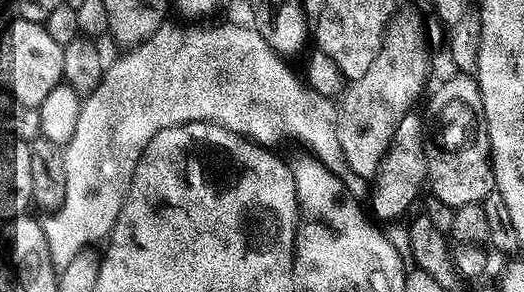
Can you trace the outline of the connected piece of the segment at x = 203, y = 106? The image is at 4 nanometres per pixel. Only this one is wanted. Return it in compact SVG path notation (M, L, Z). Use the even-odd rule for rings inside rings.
M165 23L157 31L153 31L153 35L149 39L145 39L140 45L132 45L123 53L115 62L108 64L103 70L103 78L101 83L92 91L83 97L83 106L81 107L81 115L77 118L77 131L73 131L73 139L69 139L69 143L64 148L65 155L65 199L59 204L58 209L50 210L45 217L42 218L43 234L45 235L45 243L49 251L49 259L56 270L63 270L77 255L81 255L84 250L98 246L110 233L113 223L117 219L117 215L123 206L123 200L127 197L127 192L131 186L131 180L135 174L137 163L141 159L141 155L145 151L145 147L149 147L149 139L153 139L153 135L157 135L157 131L161 131L165 127L177 127L185 123L193 123L194 121L212 121L221 127L225 127L234 133L240 133L243 137L248 137L251 141L256 141L259 145L275 147L275 144L281 141L300 141L309 152L315 156L314 160L318 164L324 165L329 172L335 177L346 179L345 188L350 196L356 199L363 199L368 196L369 185L364 178L352 175L352 171L345 163L345 157L341 155L341 142L337 139L337 119L339 118L339 110L336 102L325 95L317 95L317 91L308 89L302 80L295 78L294 73L282 62L284 61L274 49L265 43L265 39L260 35L258 29L247 25L171 25Z

